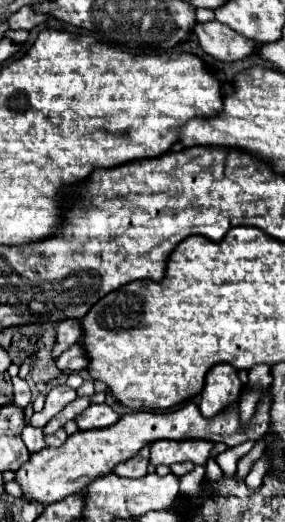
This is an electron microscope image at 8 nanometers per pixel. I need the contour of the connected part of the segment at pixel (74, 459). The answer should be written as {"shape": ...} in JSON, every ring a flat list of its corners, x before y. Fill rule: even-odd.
{"shape":[[262,394,262,404,252,416,246,428,238,428,238,408,230,408,222,416,214,420,202,418,198,406,194,402,184,404,184,408,174,410,170,414,152,414,152,412,134,412,122,416,116,424,102,430,84,430,68,436,68,440,60,448,44,448,34,452,30,460,16,472,16,482,22,488,22,498,40,504,58,502,74,492,86,490,86,486,98,476,106,476,114,470,116,464,128,460,128,456,138,454,138,450,156,440,208,440,208,442,224,442,228,446,236,446,246,440,262,440,266,436,266,394]]}

